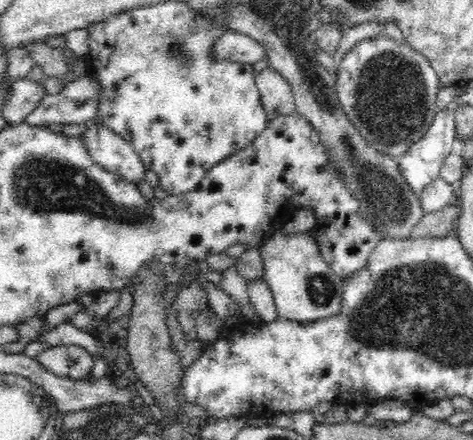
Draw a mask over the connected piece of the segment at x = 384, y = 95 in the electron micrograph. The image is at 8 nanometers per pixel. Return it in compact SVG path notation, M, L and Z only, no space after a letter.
M385 35L354 44L342 56L335 75L335 90L349 121L372 149L395 162L429 130L439 112L434 100L440 81L430 61Z

